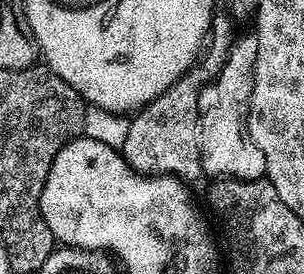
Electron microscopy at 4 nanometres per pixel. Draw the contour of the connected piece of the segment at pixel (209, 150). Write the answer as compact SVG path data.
M253 33L234 40L229 49L228 60L220 75L200 95L198 123L198 146L203 170L211 177L225 179L262 179L266 176L265 153L257 149L247 131L247 110L255 84L257 65L257 37Z

